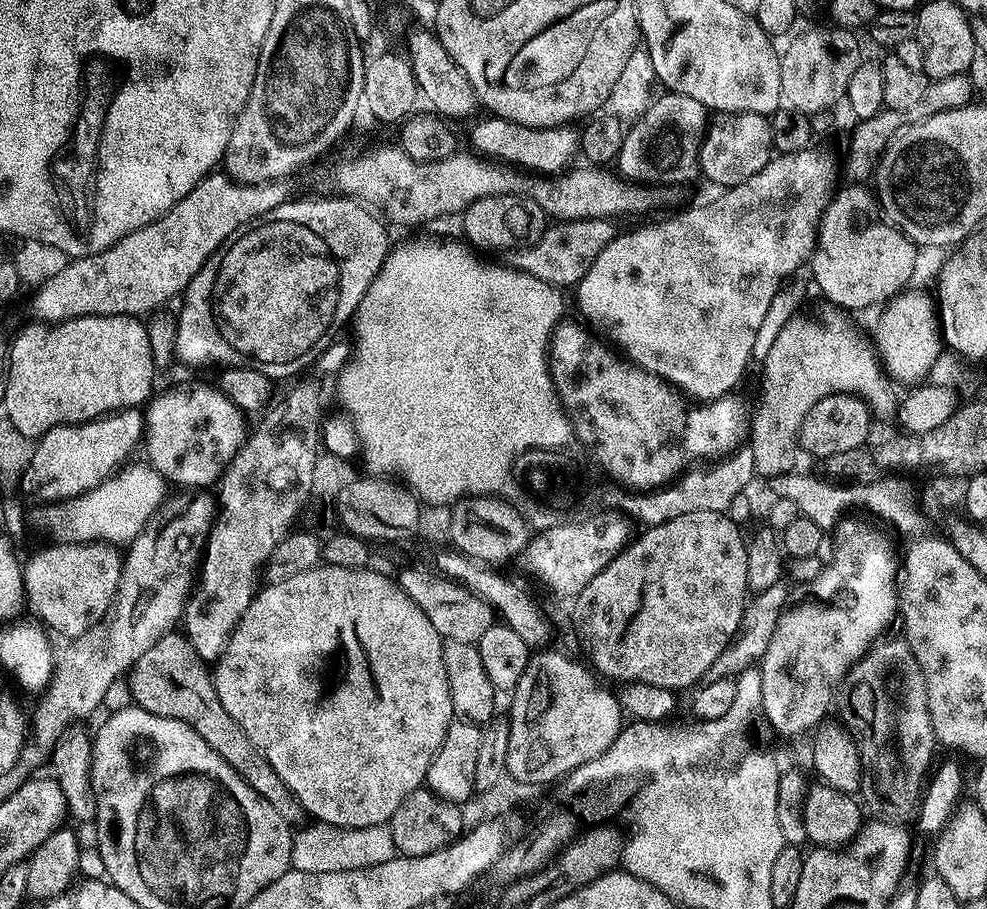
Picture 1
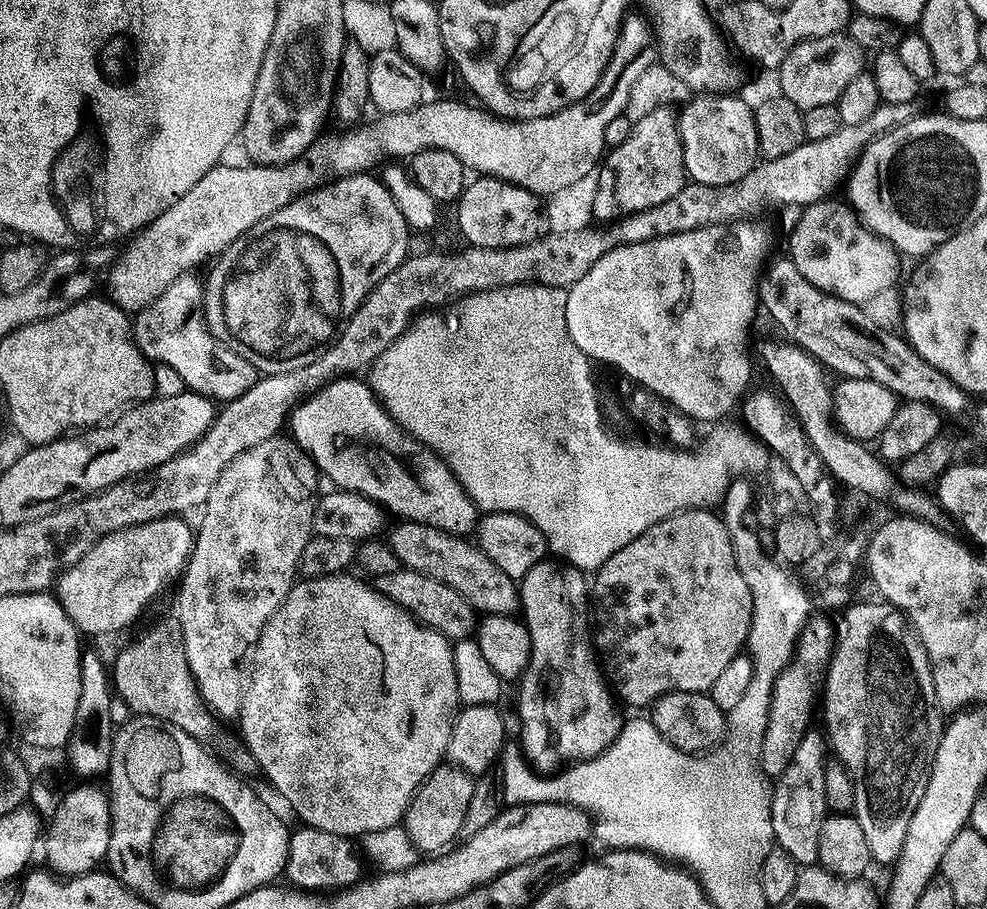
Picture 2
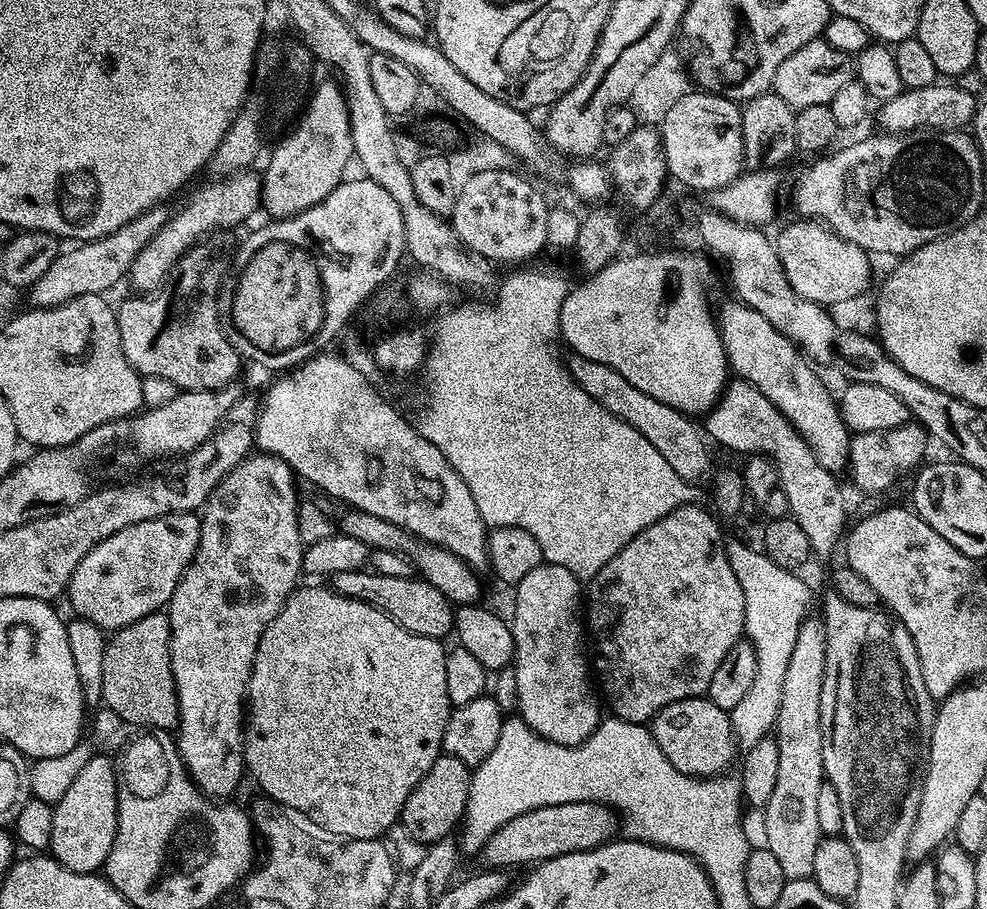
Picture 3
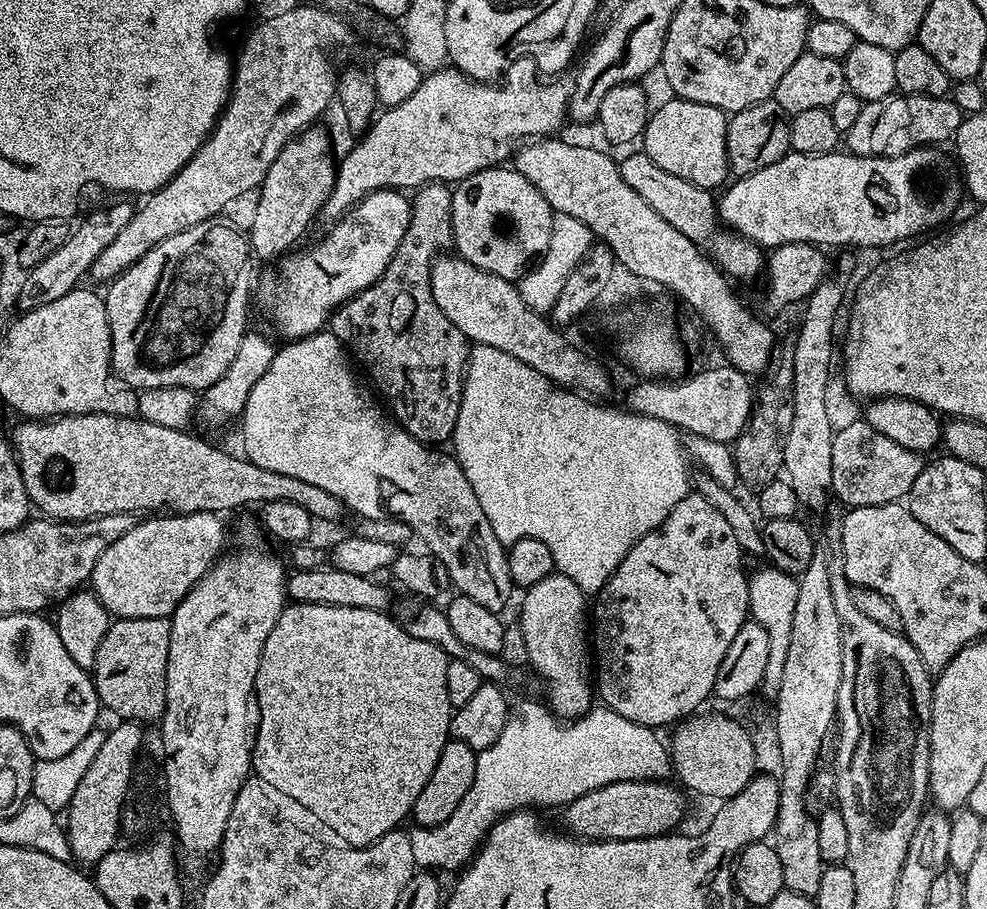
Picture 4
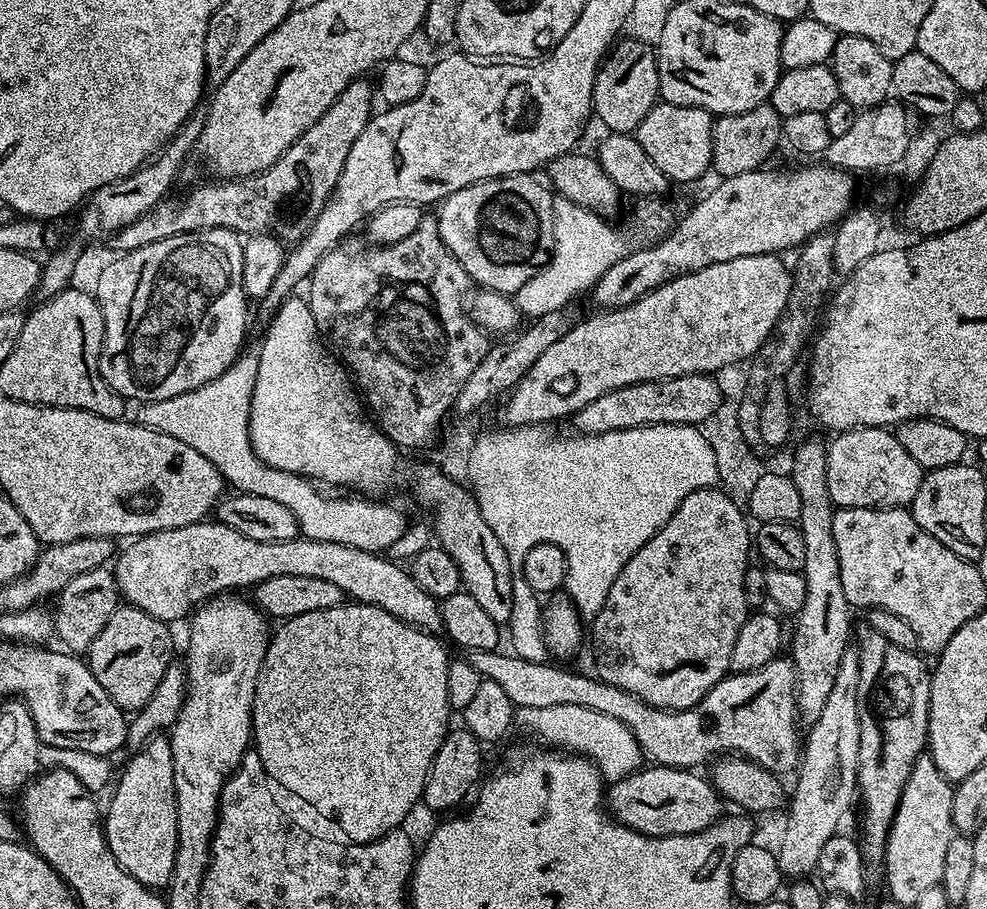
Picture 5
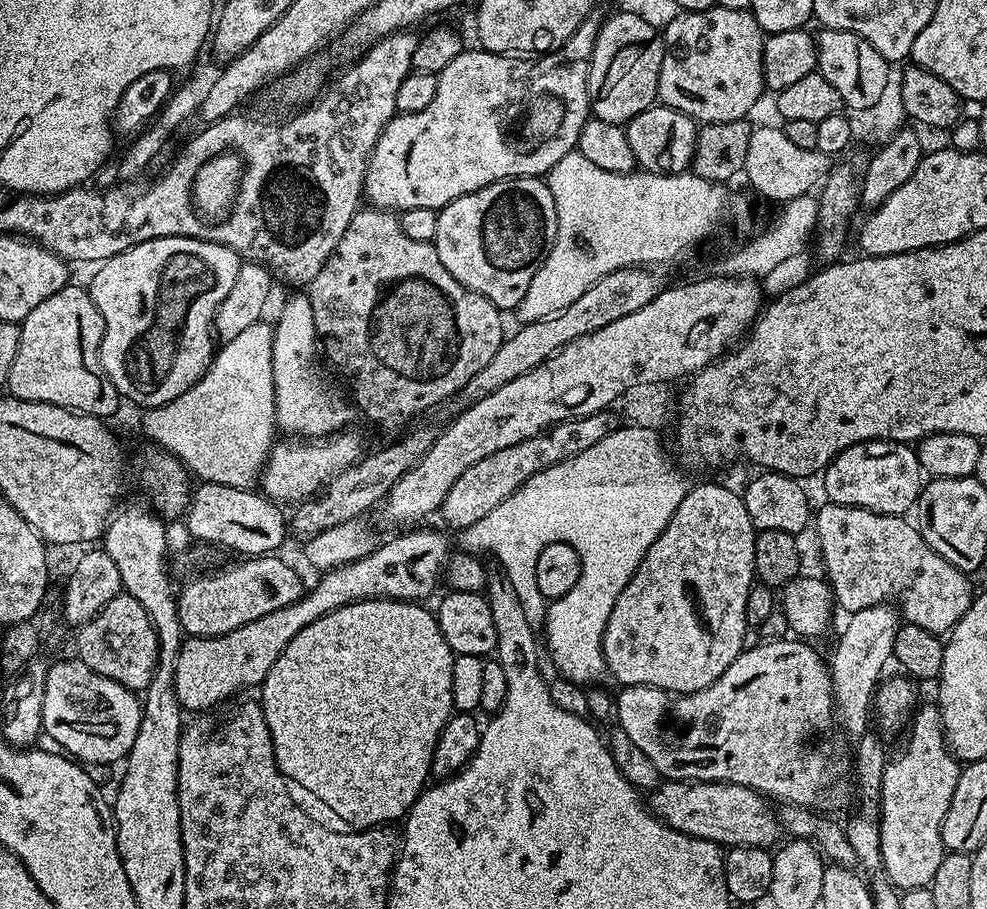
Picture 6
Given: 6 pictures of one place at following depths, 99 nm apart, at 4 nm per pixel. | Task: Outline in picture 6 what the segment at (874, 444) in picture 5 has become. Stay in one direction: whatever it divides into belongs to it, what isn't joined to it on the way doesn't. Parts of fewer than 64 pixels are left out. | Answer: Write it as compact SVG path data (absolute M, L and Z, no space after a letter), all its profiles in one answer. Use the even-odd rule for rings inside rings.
M903 440L858 442L835 456L822 473L824 492L833 504L865 508L887 516L904 516L917 507L922 469L916 448Z

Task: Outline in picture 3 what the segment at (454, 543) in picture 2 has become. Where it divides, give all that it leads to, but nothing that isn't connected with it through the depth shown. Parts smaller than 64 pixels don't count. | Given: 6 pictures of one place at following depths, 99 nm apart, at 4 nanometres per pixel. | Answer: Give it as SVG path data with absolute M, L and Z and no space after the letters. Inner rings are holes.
M351 506L345 507L343 510L345 512L340 516L340 524L338 520L338 528L343 535L358 538L358 542L362 542L370 550L390 550L407 556L412 561L413 569L423 580L430 582L438 590L442 590L442 594L446 594L446 598L452 601L453 605L463 606L473 603L474 596L464 589L464 583L467 580L477 579L478 573L462 558L458 558L458 554L450 554L450 550L437 544L430 544L427 540L418 540L411 532L407 532L402 526L398 526L386 518L366 514Z

